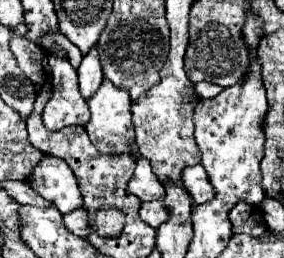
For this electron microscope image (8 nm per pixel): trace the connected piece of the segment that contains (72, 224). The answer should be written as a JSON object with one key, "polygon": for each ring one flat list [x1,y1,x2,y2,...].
{"polygon":[[79,207,79,209,75,209,75,211,71,211,71,213,67,213,67,215,63,215,63,221,65,221,65,227,73,233,73,235,77,235,77,237,87,237,87,211,83,209,83,207]]}

